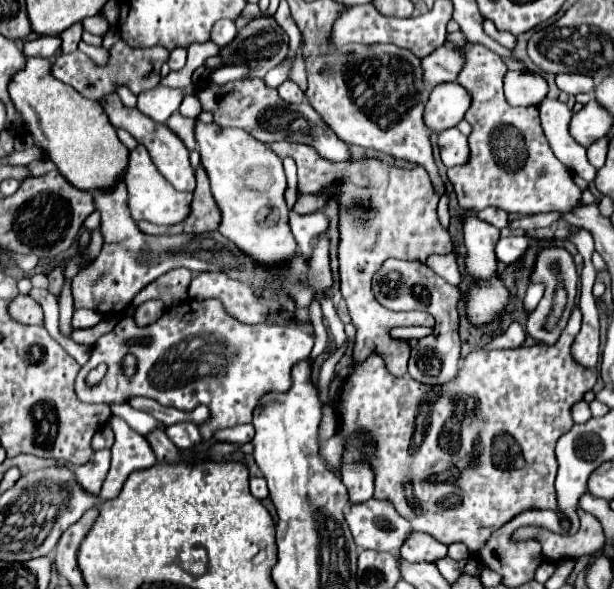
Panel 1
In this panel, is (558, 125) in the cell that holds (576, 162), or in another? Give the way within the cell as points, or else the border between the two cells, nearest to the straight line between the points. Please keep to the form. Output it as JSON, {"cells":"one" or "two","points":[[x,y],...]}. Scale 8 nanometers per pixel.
{"cells":"one","points":[[564,151]]}

